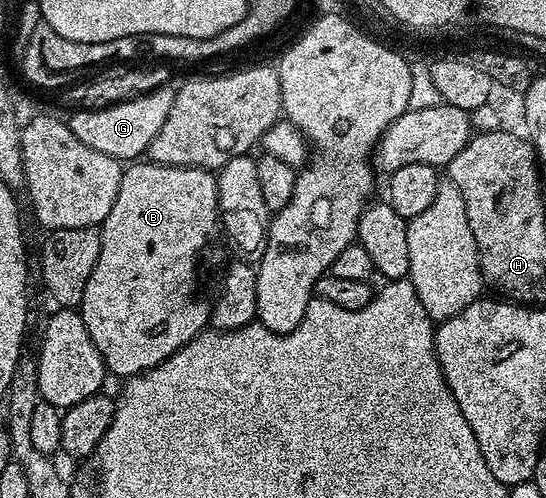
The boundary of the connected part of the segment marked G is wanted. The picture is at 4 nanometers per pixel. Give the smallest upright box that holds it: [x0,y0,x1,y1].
[69,85,175,161]

